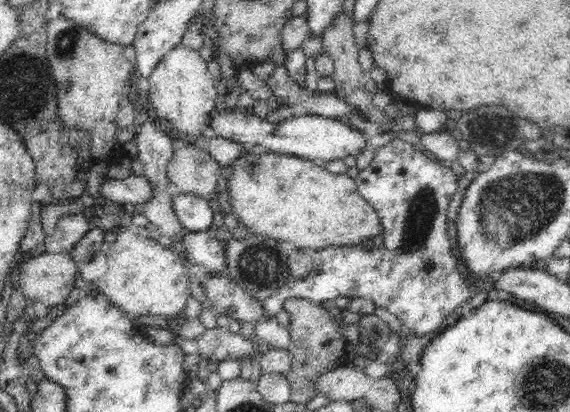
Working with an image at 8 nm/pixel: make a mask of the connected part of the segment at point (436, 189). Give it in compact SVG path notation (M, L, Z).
M395 138L390 143L386 143L382 147L376 149L374 157L363 171L359 171L358 176L355 181L357 184L357 190L359 194L368 201L371 206L376 210L378 217L381 219L382 224L382 243L384 248L380 249L370 249L370 251L365 251L362 247L354 245L354 247L326 247L326 249L316 250L312 254L313 258L313 268L312 271L302 279L290 279L279 289L278 293L272 293L265 300L264 312L266 312L266 317L274 317L283 308L283 303L290 298L304 298L312 303L320 304L326 300L334 300L335 297L348 297L348 299L369 299L372 303L375 304L375 307L384 307L388 309L391 313L396 315L398 321L400 321L405 327L408 333L414 333L416 336L424 335L434 331L435 329L439 330L442 321L452 313L454 310L460 309L460 307L466 301L476 301L478 291L478 283L467 283L468 275L464 271L464 267L461 267L460 256L456 254L456 243L454 239L450 239L448 236L448 205L452 201L452 195L456 193L456 188L458 187L458 179L455 171L450 167L449 164L442 162L441 160L433 158L431 155L428 155L415 145L411 145L402 139Z

